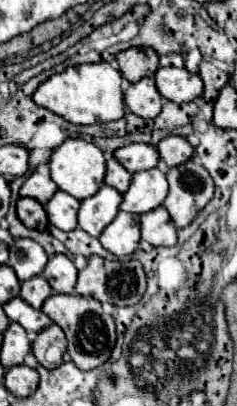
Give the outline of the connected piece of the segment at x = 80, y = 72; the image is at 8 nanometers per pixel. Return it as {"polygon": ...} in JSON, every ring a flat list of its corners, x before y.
{"polygon":[[81,63,67,67,61,73,51,75,43,81,37,91,33,93,33,101,39,107,45,107,63,119,77,123,77,125,91,125,101,121,115,121,125,115,123,103,123,77,121,71,111,67,111,63]]}

